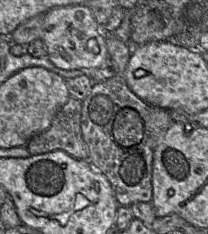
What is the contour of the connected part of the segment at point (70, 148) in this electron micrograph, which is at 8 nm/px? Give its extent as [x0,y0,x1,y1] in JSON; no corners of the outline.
[27,96,89,160]

